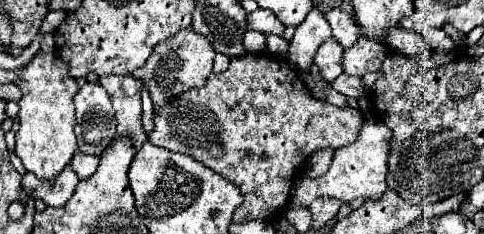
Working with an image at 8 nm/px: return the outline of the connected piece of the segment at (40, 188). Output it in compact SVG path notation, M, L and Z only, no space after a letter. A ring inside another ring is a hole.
M69 164L61 170L57 180L37 180L37 176L29 172L21 180L21 186L25 188L25 192L29 192L29 196L33 198L43 200L47 206L65 204L71 198L77 184L79 184L79 178Z

